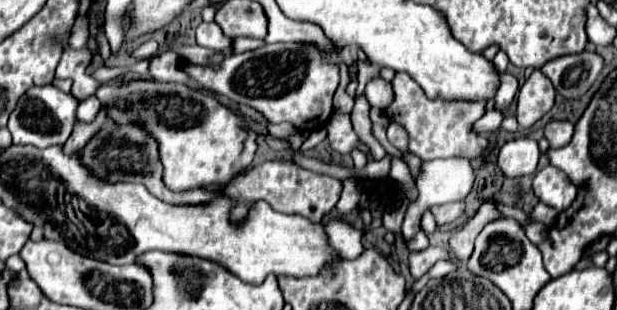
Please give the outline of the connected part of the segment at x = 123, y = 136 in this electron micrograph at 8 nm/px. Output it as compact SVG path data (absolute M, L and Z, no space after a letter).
M105 123L103 129L83 147L81 151L83 163L95 171L95 175L101 175L103 179L111 181L125 181L125 183L143 183L155 197L167 201L167 203L209 203L211 195L207 195L203 189L195 191L183 191L173 193L167 189L161 181L161 167L157 161L157 147L153 139L147 139L143 131L135 131L133 127L115 127L115 123Z

